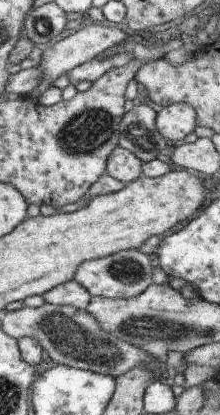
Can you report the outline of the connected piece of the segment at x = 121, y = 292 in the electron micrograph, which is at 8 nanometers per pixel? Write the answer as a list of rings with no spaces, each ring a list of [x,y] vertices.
[[[123,250],[104,258],[84,261],[74,272],[73,280],[79,282],[89,292],[90,296],[123,299],[135,297],[136,295],[139,295],[149,284],[151,284],[151,281],[153,281],[151,260],[151,257],[143,254],[139,250]]]

